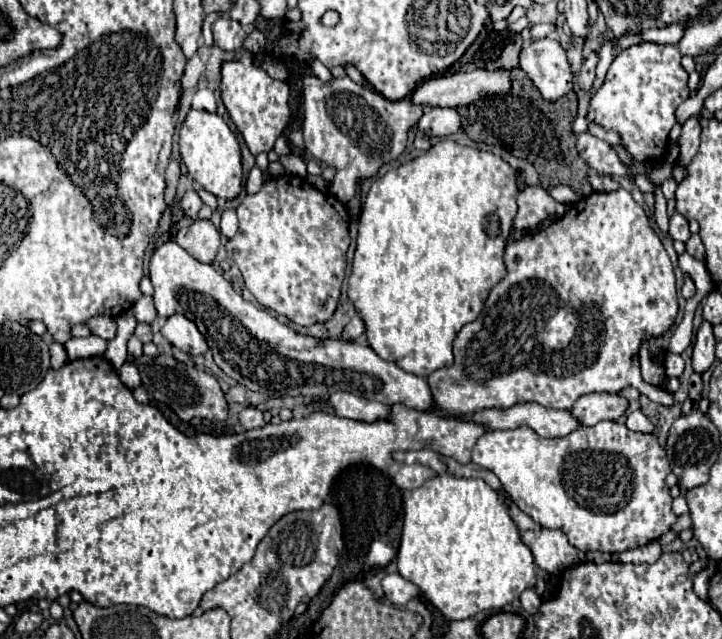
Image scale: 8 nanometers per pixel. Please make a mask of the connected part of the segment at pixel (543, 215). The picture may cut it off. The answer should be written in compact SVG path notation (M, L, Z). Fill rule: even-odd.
M526 185L518 193L518 215L514 217L514 231L530 231L544 223L548 217L560 219L568 205L558 203L550 193L538 185Z

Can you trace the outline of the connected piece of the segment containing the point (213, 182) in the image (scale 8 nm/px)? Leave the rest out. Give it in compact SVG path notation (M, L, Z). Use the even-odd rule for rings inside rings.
M190 109L180 127L180 155L188 167L188 175L206 191L222 199L234 199L242 191L242 157L236 135L230 131L226 121L208 111Z

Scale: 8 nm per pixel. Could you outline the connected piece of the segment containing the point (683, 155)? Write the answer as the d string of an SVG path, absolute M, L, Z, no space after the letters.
M700 113L698 115L692 115L690 119L684 121L682 125L682 135L680 135L680 157L678 157L678 163L680 165L688 165L690 159L696 155L698 151L698 145L700 145Z

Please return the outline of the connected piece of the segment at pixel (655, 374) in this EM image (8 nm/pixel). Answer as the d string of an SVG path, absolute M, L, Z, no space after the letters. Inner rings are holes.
M640 343L640 367L642 367L642 379L646 383L652 383L652 385L660 385L662 379L664 379L664 371L662 367L654 365L652 359L650 359L650 353L648 353L648 343Z

